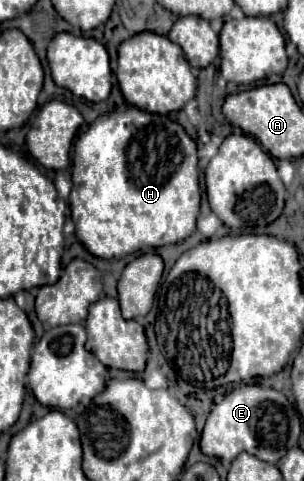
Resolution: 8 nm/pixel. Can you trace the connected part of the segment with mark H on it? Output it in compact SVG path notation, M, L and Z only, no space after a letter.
M129 105L125 111L101 115L83 135L79 135L73 149L73 191L68 204L75 235L93 257L121 259L141 249L181 243L195 231L199 201L197 145L185 129L167 115L145 113Z

